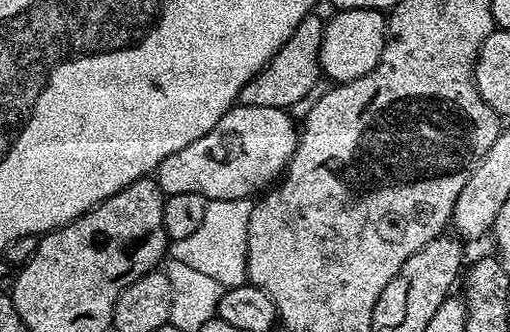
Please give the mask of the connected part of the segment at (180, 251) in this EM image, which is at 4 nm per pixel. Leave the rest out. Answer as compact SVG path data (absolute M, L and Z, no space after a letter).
M252 199L210 200L207 215L203 218L203 226L198 226L187 238L172 241L172 259L183 262L184 265L191 266L210 278L215 278L223 289L246 283L247 230L253 206Z

